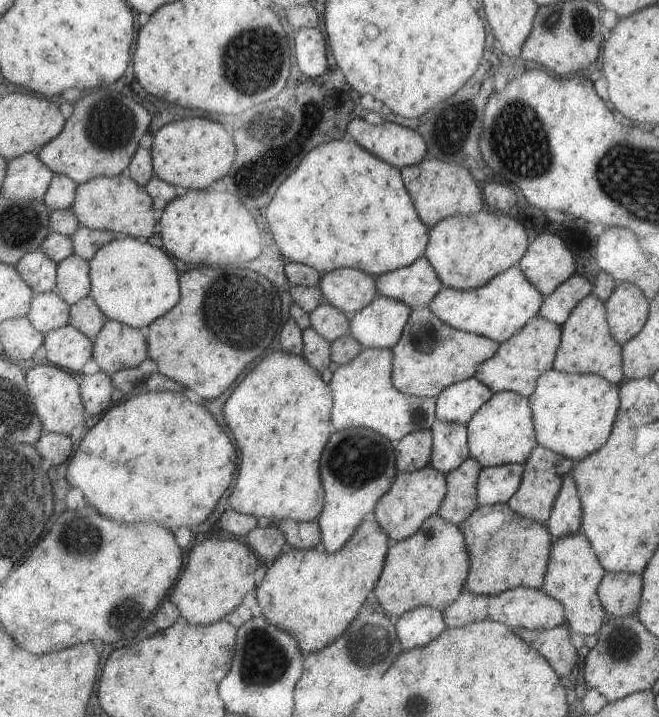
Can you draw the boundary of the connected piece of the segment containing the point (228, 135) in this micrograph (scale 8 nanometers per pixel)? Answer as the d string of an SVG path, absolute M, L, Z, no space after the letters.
M204 117L167 123L156 132L151 149L156 176L188 190L210 189L215 180L222 180L231 172L237 158L231 128Z

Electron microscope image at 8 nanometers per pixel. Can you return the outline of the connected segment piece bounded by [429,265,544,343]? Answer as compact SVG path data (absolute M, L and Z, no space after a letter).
M518 265L496 274L486 285L473 290L443 287L429 308L451 328L505 342L526 322L538 315L544 296L524 277Z

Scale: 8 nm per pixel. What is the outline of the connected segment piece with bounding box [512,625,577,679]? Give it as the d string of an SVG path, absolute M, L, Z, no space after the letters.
M557 625L550 629L523 629L512 628L513 634L518 636L522 641L525 641L533 650L536 650L547 662L551 668L557 673L557 676L564 679L573 670L577 654L575 647L569 641L569 633L566 625Z

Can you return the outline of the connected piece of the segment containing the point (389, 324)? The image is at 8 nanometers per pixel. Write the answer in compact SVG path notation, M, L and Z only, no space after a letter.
M379 295L370 305L367 305L363 310L352 315L350 319L350 332L366 348L393 349L394 346L399 344L413 311L414 309L407 303L386 297L385 295Z

